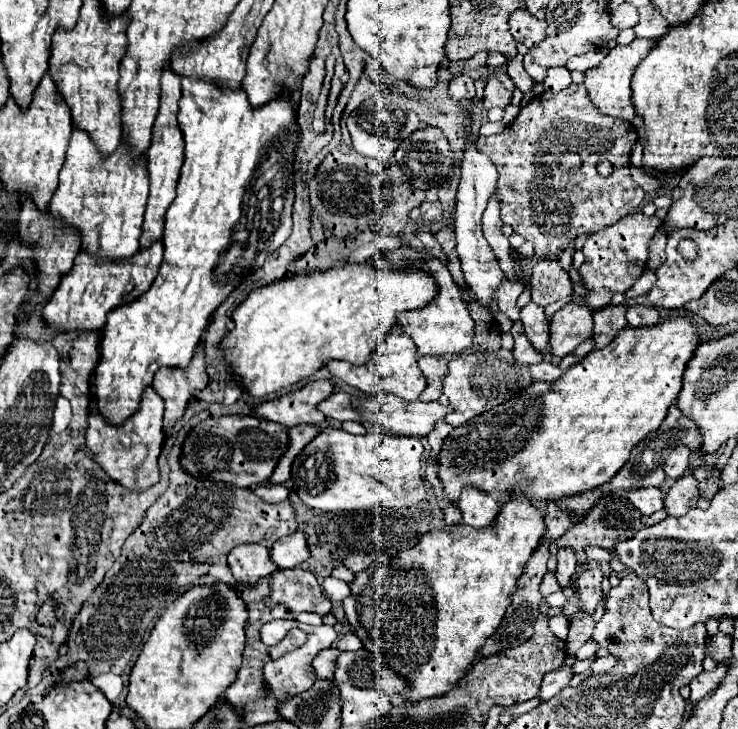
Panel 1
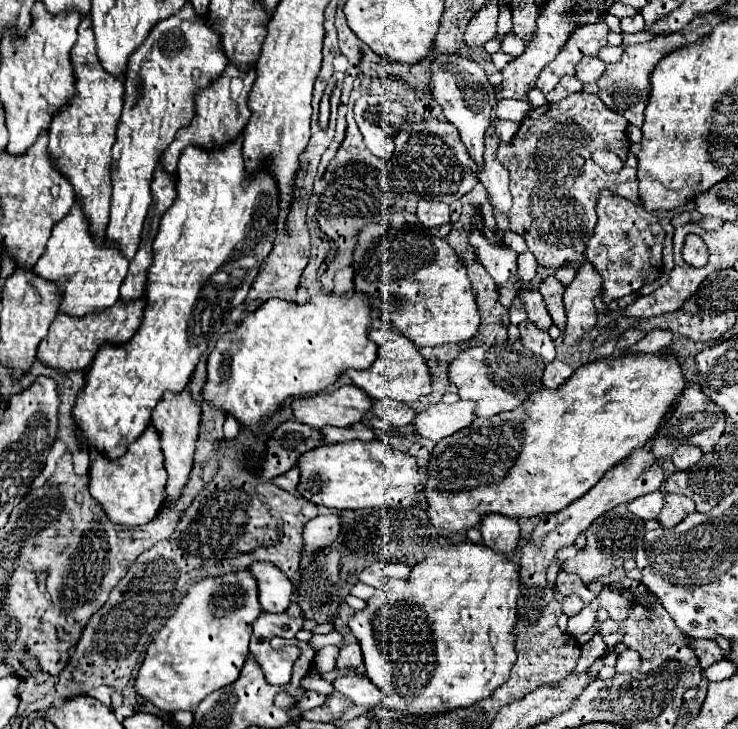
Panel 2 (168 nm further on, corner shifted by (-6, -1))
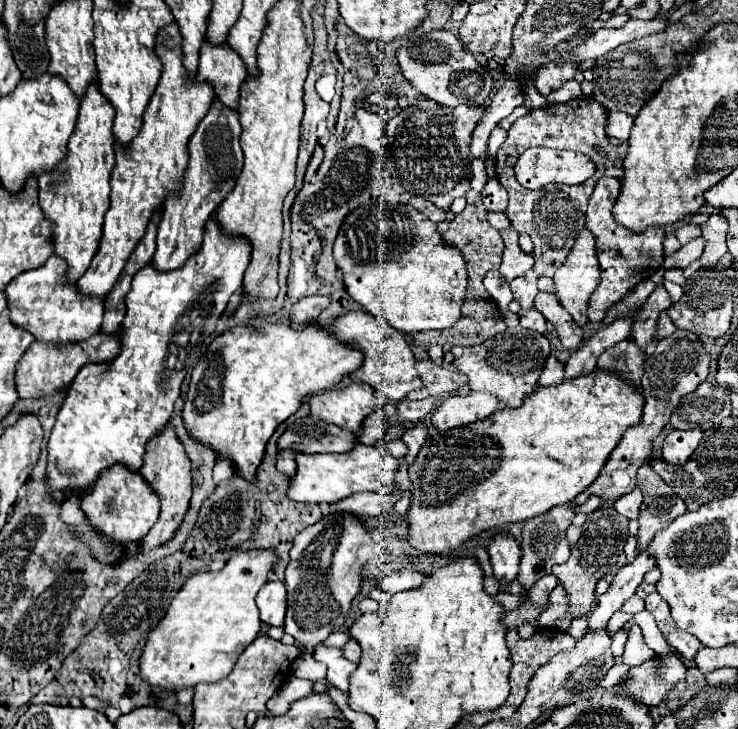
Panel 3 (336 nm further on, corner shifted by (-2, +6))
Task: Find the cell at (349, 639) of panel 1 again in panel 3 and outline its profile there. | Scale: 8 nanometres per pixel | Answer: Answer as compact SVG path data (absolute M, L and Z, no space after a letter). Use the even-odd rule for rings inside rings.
M350 638L342 650L344 650L344 656L346 656L348 660L352 660L352 662L356 662L356 664L360 662L362 648L360 648L360 644L358 644L358 642L354 642L354 638Z

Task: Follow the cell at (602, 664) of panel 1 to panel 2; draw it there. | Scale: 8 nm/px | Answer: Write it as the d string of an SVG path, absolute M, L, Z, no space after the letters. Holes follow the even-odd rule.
M626 649L624 653L618 655L618 661L616 661L616 671L622 671L622 673L628 673L632 669L636 669L640 663L640 655L632 649Z

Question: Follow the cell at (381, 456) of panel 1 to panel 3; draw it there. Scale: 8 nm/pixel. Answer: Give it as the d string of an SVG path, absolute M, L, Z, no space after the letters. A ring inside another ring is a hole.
M356 444L346 454L298 454L296 476L290 480L288 498L306 504L334 504L358 492L394 492L394 474L398 470L398 458L380 446Z

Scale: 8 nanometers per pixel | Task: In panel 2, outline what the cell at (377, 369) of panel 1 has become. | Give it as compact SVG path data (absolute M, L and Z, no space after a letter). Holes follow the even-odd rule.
M372 329L372 339L378 345L378 357L374 361L374 369L346 371L358 389L366 391L370 397L394 399L394 401L402 401L402 403L414 403L422 395L428 395L432 391L432 377L430 377L426 359L420 355L418 347L408 337L404 337L392 329Z

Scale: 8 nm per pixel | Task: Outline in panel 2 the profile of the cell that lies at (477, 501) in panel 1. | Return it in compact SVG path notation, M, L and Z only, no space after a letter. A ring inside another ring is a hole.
M488 513L480 519L480 533L482 533L482 543L502 551L502 553L510 553L516 549L518 541L520 541L520 529L518 529L518 521L500 513Z

